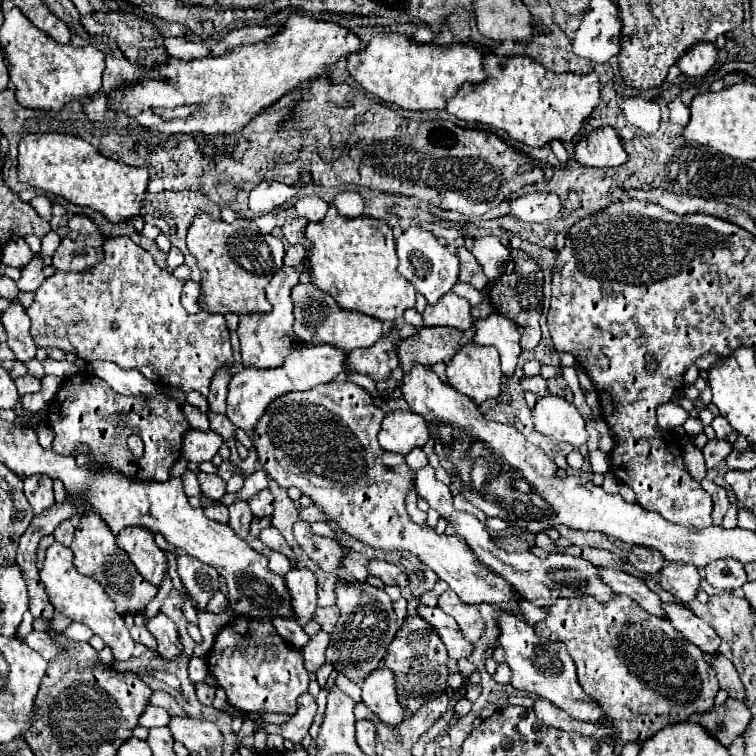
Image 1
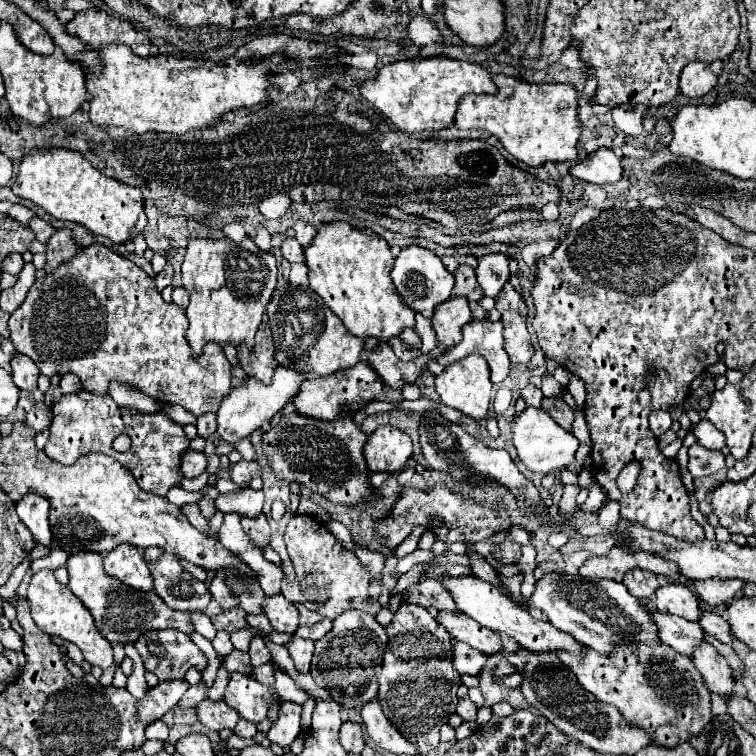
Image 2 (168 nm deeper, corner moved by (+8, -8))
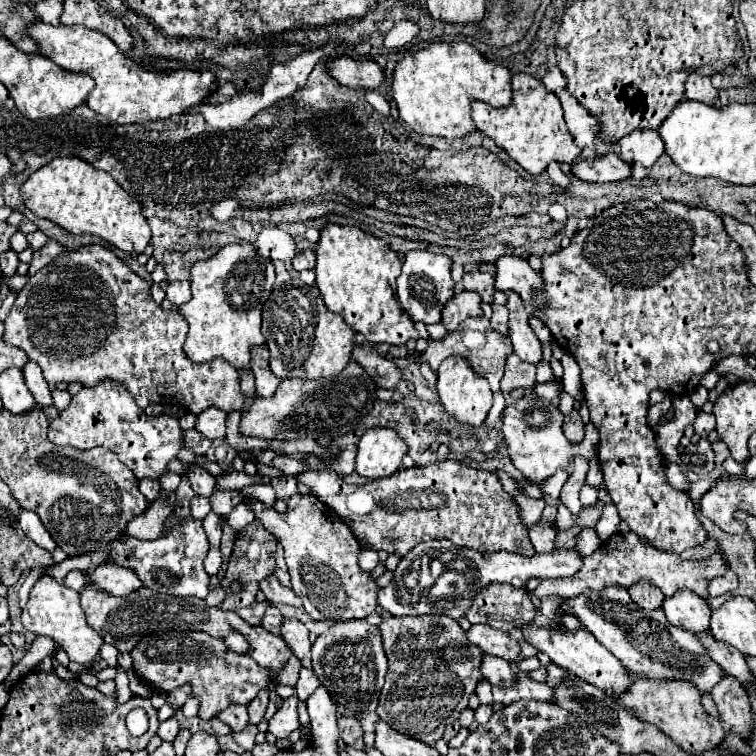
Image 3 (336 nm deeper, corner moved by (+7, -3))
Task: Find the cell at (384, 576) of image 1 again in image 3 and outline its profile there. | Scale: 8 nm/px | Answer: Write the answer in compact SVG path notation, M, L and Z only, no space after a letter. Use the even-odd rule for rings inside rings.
M492 584L488 590L484 588L476 596L466 618L472 624L490 624L492 628L502 628L502 632L510 632L514 628L530 624L536 618L536 608L530 602L526 588L514 588L514 586L508 586L508 584Z

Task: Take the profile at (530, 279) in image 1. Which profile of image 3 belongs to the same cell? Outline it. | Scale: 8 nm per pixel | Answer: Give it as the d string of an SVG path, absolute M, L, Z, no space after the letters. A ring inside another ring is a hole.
M510 292L506 306L510 310L508 326L510 326L510 340L514 344L514 352L528 364L534 364L534 366L540 364L542 362L542 344L528 324L528 316L524 312L524 306L522 306L522 300L518 298L518 294Z

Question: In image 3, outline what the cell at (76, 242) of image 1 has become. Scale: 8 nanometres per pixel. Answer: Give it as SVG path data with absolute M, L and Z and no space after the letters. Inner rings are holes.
M48 240L48 244L46 244L44 248L40 248L38 252L34 252L32 262L30 262L30 268L28 268L28 276L36 274L40 268L44 268L46 264L50 264L50 262L52 262L58 254L62 254L62 252L64 252L64 248L62 248L58 242Z

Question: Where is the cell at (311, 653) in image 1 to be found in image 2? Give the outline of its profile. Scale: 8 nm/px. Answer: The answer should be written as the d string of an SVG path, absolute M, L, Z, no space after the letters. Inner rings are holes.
M293 637L287 643L289 655L295 663L295 669L299 673L309 673L309 665L311 665L311 657L313 657L313 641L311 639L301 639L301 637Z

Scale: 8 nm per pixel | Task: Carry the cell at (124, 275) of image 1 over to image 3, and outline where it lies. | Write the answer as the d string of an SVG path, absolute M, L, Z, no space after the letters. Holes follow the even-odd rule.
M100 244L82 246L74 252L62 252L54 262L30 276L28 284L18 292L16 302L4 320L2 340L26 352L28 360L42 368L44 378L50 384L58 382L80 382L82 386L94 386L98 380L112 378L120 380L130 394L136 398L140 408L148 404L178 406L192 414L214 406L220 410L240 410L246 396L240 390L238 370L226 360L216 358L208 364L194 364L184 354L182 346L186 340L186 328L178 310L164 312L150 298L150 284L136 276L116 254Z

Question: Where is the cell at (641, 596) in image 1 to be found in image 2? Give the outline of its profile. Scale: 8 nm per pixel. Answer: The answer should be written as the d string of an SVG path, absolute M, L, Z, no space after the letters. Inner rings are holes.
M649 609L649 617L659 629L659 639L681 655L691 655L693 647L703 641L703 629L699 623L691 623L677 615L661 615L657 609Z

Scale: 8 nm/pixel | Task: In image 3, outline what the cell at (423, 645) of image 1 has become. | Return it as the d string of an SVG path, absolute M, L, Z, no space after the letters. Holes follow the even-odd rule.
M406 616L406 618L388 618L380 626L384 652L388 656L388 674L386 684L382 688L382 696L378 702L378 716L386 724L390 724L400 734L410 738L418 738L426 744L434 744L442 738L442 730L446 724L458 720L462 710L468 706L468 698L476 692L476 684L484 680L480 672L482 650L470 644L466 632L454 618L448 616Z

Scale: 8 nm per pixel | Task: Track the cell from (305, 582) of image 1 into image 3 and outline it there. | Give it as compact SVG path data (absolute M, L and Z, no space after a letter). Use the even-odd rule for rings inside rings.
M268 606L268 610L266 610L260 626L266 628L268 632L272 632L272 634L280 634L280 624L282 624L282 614L280 614L280 610L274 608L274 606Z

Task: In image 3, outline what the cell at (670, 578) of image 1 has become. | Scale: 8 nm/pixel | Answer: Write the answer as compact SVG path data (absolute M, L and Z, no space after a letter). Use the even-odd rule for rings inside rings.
M678 590L672 598L664 600L664 614L670 624L682 626L694 634L710 630L710 606L692 590Z

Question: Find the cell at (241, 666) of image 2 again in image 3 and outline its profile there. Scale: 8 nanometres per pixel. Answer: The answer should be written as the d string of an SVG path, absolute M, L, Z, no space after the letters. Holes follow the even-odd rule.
M268 690L260 692L260 694L248 704L248 714L250 714L250 722L252 722L252 724L258 724L258 722L264 718L266 706L268 706Z

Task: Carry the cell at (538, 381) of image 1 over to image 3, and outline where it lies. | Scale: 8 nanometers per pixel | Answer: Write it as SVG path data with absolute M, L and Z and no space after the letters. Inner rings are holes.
M546 382L546 384L538 384L538 386L534 388L534 392L536 392L538 396L548 398L554 406L560 406L560 392L562 392L562 390L564 390L564 388L562 388L560 382Z

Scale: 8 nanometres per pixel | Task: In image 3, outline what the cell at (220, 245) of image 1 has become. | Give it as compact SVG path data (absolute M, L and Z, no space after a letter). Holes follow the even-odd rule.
M228 244L216 256L192 266L192 298L178 306L188 322L184 352L192 362L224 358L238 370L248 370L250 350L266 344L260 332L262 304L272 292L274 264L258 258L252 244ZM234 276L234 278L232 278Z

